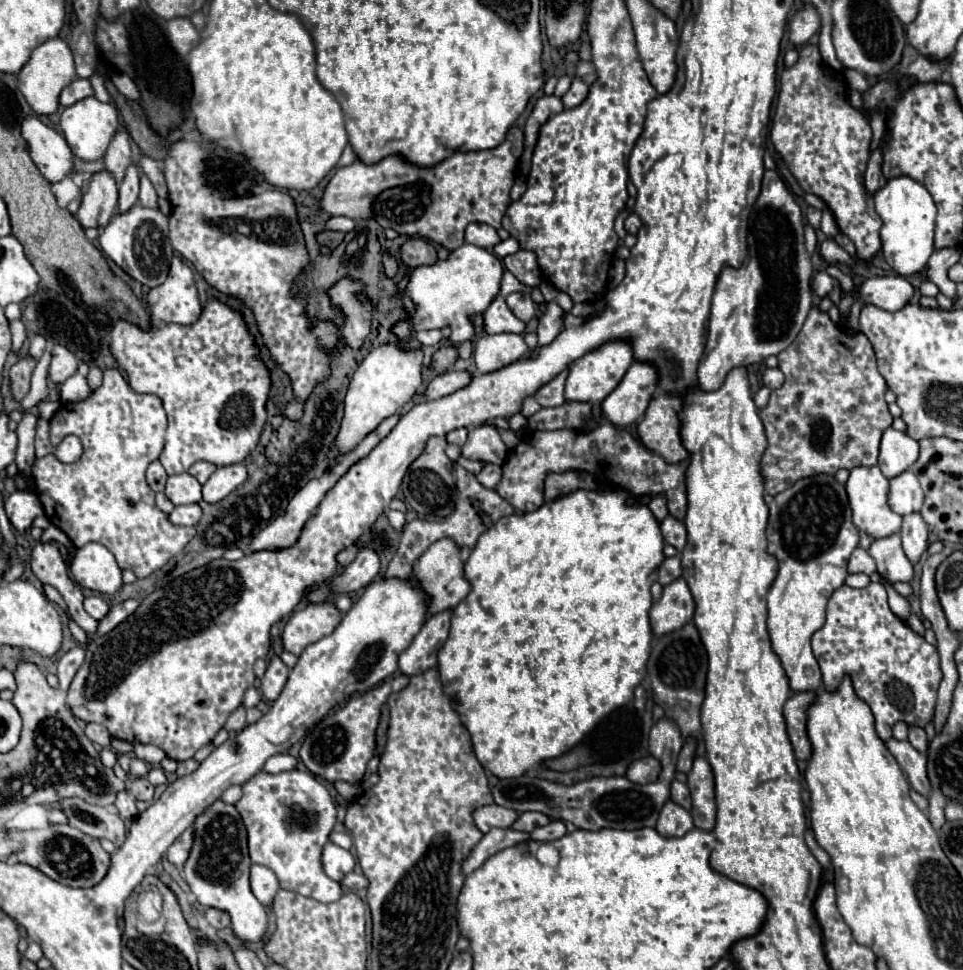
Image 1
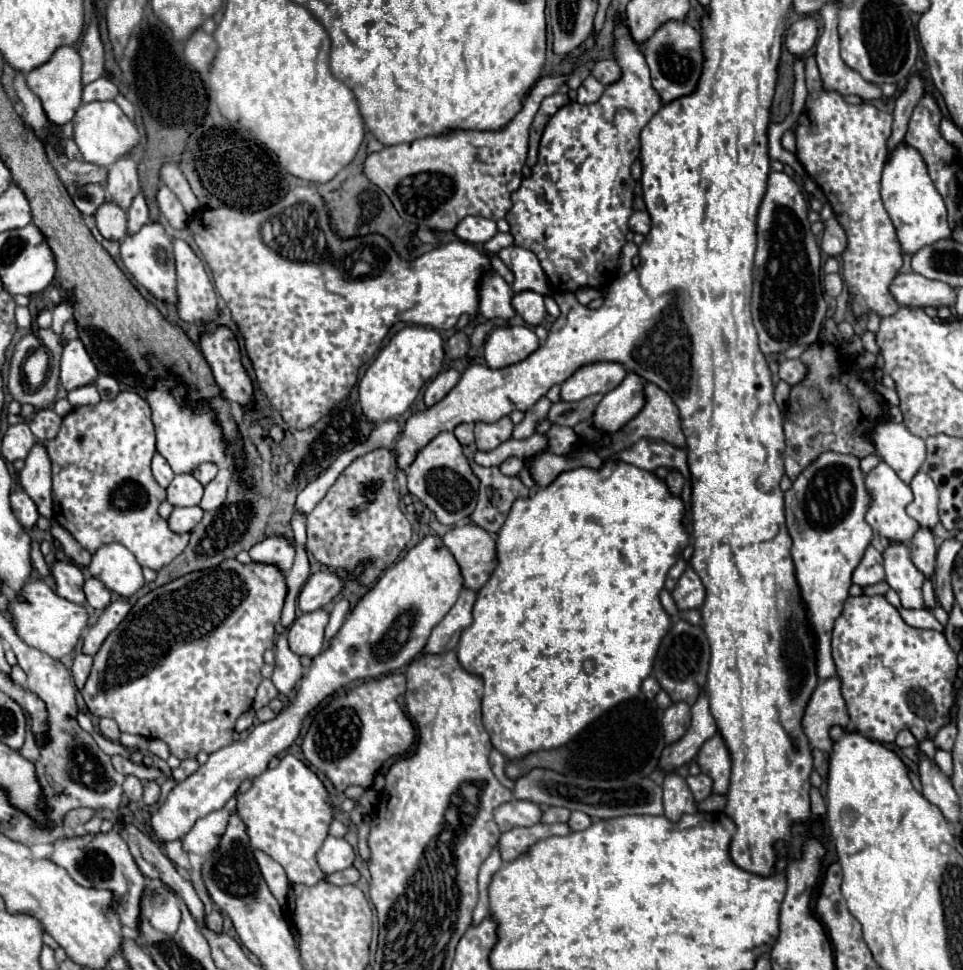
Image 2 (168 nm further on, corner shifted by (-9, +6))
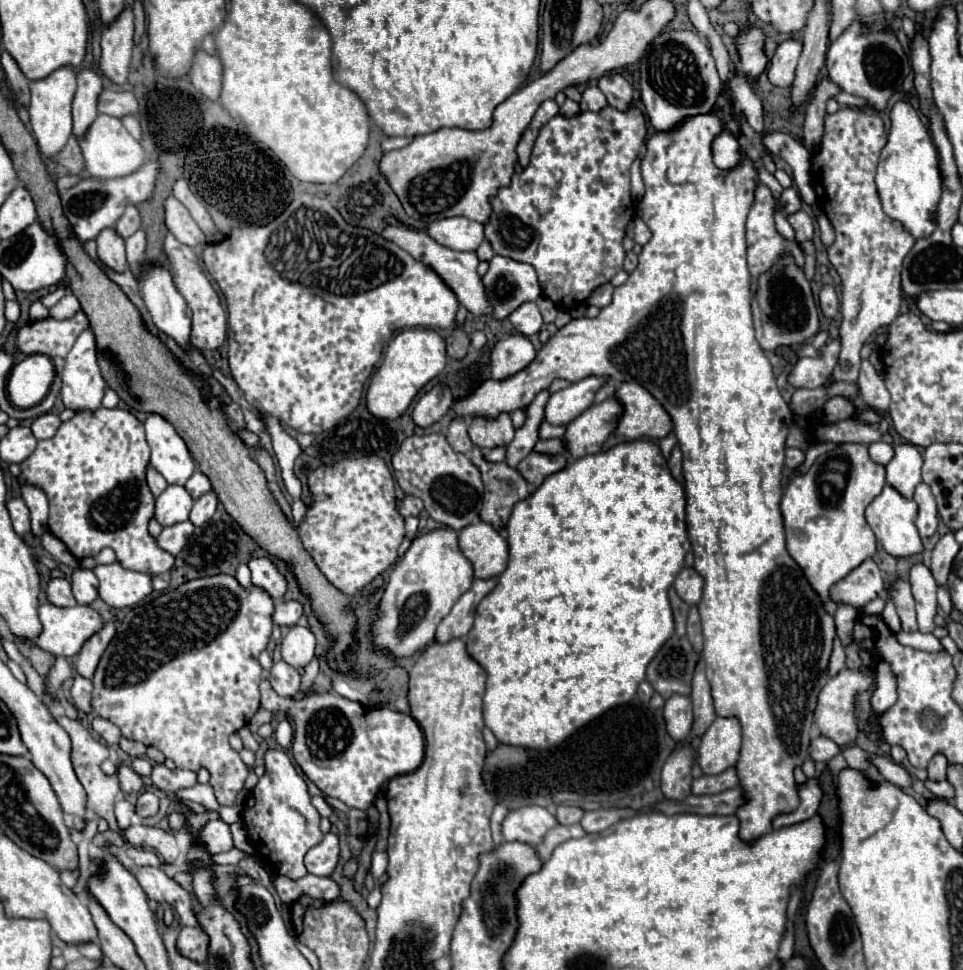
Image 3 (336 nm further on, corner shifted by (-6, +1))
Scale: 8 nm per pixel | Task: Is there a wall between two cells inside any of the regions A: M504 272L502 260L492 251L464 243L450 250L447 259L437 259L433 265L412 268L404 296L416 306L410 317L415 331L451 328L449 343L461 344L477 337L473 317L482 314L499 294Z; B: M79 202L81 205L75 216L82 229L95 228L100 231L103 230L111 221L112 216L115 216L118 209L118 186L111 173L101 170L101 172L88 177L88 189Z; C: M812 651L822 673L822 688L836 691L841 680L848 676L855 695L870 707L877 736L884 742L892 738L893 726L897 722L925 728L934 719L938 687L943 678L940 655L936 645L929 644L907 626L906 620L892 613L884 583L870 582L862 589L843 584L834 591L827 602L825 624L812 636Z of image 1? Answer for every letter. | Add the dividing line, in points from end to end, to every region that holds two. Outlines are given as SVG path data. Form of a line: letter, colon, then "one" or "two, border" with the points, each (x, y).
A: one
B: one
C: one

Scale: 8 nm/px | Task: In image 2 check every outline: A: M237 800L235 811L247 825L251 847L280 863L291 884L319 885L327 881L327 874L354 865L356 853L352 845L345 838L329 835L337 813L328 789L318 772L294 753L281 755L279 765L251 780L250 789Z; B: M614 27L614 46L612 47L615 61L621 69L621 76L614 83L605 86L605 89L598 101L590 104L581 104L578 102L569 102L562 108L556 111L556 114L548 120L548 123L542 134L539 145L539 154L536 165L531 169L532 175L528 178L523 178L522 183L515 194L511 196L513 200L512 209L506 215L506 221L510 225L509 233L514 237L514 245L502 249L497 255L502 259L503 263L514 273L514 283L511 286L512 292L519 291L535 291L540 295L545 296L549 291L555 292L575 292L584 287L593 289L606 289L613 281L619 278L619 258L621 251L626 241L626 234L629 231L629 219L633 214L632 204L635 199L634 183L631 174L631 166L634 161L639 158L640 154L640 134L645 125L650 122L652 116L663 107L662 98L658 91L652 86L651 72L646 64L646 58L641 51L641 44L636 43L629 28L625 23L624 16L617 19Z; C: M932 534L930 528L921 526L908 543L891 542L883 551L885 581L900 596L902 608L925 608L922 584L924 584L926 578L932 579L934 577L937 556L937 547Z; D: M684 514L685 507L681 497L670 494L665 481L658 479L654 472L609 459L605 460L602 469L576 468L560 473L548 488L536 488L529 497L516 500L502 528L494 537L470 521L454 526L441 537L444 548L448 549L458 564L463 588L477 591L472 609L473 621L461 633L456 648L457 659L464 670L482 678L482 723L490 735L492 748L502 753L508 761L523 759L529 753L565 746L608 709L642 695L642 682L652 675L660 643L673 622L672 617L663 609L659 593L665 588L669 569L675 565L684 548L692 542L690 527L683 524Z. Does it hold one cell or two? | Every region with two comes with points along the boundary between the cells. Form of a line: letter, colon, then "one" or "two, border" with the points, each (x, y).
A: two, border (328, 833), (315, 855), (317, 864), (327, 873)
B: two, border (514, 244), (529, 248), (537, 256), (543, 272), (548, 277), (549, 287), (552, 290)
C: two, border (908, 543), (911, 561), (927, 577)
D: two, border (494, 537), (495, 566), (487, 580), (477, 591)

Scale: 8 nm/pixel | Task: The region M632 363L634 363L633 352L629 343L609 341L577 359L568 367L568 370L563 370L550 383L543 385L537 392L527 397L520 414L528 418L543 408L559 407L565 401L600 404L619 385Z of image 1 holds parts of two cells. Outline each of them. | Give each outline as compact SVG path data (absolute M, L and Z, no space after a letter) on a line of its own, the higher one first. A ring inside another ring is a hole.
M609 341L583 355L568 367L565 381L564 397L566 401L586 402L600 404L625 376L633 360L632 347L625 341Z
M563 370L557 377L553 378L550 383L540 387L537 392L525 399L520 414L523 417L531 417L537 411L543 408L559 407L565 403L564 388L568 370Z

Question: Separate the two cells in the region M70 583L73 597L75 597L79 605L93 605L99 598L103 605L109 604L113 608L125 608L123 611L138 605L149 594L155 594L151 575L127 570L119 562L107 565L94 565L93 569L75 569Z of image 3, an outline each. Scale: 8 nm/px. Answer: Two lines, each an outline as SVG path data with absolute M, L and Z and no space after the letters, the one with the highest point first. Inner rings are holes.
M119 562L107 565L94 565L92 571L98 579L98 597L105 606L109 604L113 608L125 608L123 611L127 611L134 605L138 605L149 594L155 594L151 575L127 570Z
M75 569L70 579L72 593L79 605L93 605L98 597L98 579L92 569Z

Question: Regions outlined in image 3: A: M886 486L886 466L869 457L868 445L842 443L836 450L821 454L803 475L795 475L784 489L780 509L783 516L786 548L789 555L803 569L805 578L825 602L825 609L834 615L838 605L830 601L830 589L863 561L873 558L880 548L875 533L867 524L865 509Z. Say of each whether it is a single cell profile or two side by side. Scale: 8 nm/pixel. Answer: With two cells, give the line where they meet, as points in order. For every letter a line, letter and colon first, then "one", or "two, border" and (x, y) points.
A: one

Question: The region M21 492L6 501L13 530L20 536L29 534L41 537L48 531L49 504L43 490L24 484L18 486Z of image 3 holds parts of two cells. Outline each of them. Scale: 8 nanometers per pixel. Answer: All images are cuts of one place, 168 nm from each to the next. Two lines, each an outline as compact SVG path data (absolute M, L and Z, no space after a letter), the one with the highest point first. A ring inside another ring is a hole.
M24 484L18 486L21 492L19 496L23 497L25 505L30 510L30 525L33 536L41 537L45 531L48 531L48 512L49 504L43 490Z
M14 495L11 500L6 501L6 508L9 511L10 520L13 525L13 530L20 536L31 532L30 525L30 510L25 505L22 496Z

